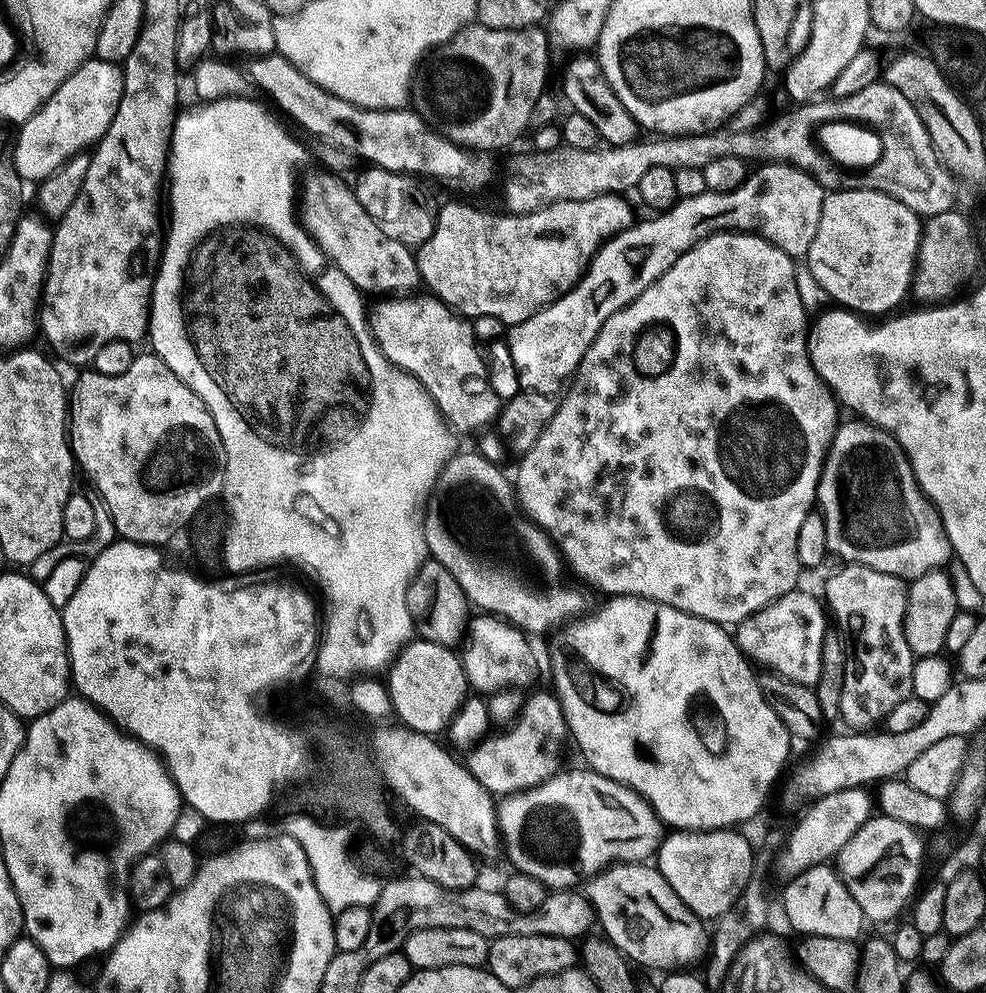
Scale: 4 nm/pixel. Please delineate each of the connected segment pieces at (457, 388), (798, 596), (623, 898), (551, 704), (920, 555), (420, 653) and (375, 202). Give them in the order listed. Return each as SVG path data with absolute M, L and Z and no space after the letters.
M414 294L401 295L404 297L401 298L400 304L394 305L393 308L388 304L380 304L376 312L367 313L368 327L380 352L395 367L409 372L430 393L437 408L457 433L469 433L474 430L470 428L478 428L491 420L493 423L497 419L502 400L496 397L495 390L488 385L488 368L480 357L481 345L478 343L475 327L435 294L410 295Z
M797 590L749 615L742 624L742 651L745 657L751 658L757 665L765 664L769 673L782 676L785 680L816 685L822 670L822 638L826 627L822 604L821 608L818 601L812 600L810 593Z
M648 862L613 864L587 881L586 895L596 911L603 935L633 965L663 970L688 970L710 952L705 921L674 894L659 867Z
M540 692L525 699L521 708L520 715L517 717L515 724L505 729L504 734L499 737L495 735L482 740L469 753L470 762L468 761L469 772L478 783L491 792L494 796L509 796L514 792L524 791L540 784L559 771L560 750L562 742L567 739L568 731L565 722L564 712L561 710L561 704L553 693Z
M863 418L848 419L852 420L846 421L845 424L843 421L832 435L832 444L828 447L827 456L824 457L824 469L820 471L820 485L816 488L818 510L824 516L824 521L826 522L826 542L828 543L829 553L833 557L841 556L841 561L850 564L870 566L874 570L882 570L886 574L894 574L905 582L917 580L919 576L927 572L935 572L943 569L953 555L952 544L949 542L948 535L944 529L940 511L936 509L930 497L920 489L920 483L916 481L912 463L908 461L908 455L904 453L904 447L885 428L879 428L877 424L870 424Z
M413 639L387 669L386 687L392 700L392 712L400 715L399 723L413 732L440 734L452 723L469 695L464 662L446 644Z
M368 166L365 169L354 183L354 191L358 202L362 202L362 210L374 218L382 234L409 246L419 246L428 240L436 225L437 209L432 208L427 194L420 189L421 181L415 175L385 168Z

